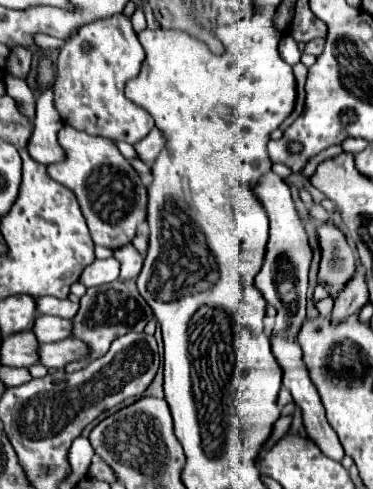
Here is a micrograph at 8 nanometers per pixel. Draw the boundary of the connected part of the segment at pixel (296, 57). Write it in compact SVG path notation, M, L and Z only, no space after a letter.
M288 34L282 36L278 50L280 50L280 58L286 60L286 64L294 66L294 64L300 62L300 50L298 50L298 44L296 44L294 40L290 40Z

